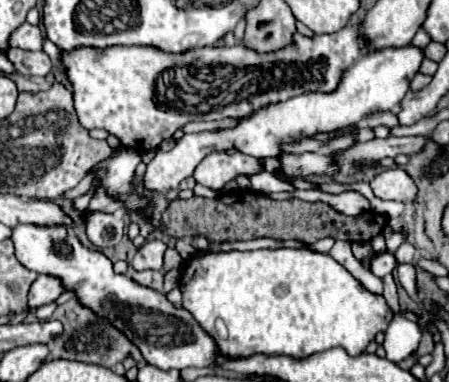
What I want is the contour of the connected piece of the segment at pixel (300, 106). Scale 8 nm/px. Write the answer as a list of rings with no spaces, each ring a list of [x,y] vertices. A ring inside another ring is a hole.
[[[412,45],[398,51],[372,51],[370,55],[362,55],[356,63],[352,63],[342,73],[338,87],[330,93],[302,93],[286,101],[268,103],[248,117],[242,117],[234,127],[220,127],[184,135],[170,151],[158,151],[156,157],[148,163],[144,185],[148,191],[170,191],[176,189],[182,179],[190,177],[198,163],[214,151],[236,149],[252,157],[278,157],[282,153],[282,147],[288,143],[294,143],[298,139],[312,139],[318,133],[336,133],[352,127],[352,123],[356,125],[362,117],[368,117],[372,113],[392,111],[408,93],[410,81],[418,73],[422,59],[424,53]]]

